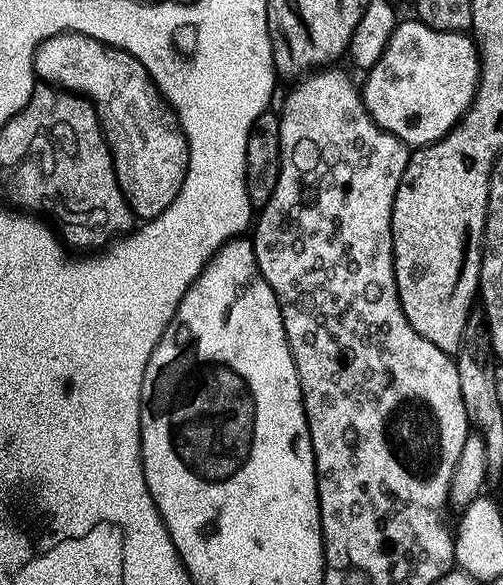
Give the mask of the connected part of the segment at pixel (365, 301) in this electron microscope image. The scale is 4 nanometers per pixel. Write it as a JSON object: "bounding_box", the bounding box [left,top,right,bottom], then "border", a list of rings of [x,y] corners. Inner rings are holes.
{"bounding_box":[251,66,471,482],"border":[[[326,66],[314,70],[298,79],[292,85],[285,105],[279,108],[281,117],[281,169],[279,182],[275,182],[275,194],[260,209],[251,232],[255,262],[275,298],[283,318],[283,330],[295,362],[295,370],[301,387],[301,401],[305,412],[361,412],[359,418],[359,470],[371,470],[371,476],[438,476],[449,482],[455,474],[456,464],[463,451],[463,444],[471,431],[467,410],[463,406],[463,394],[459,394],[459,370],[456,359],[450,353],[431,346],[427,338],[411,330],[411,322],[403,314],[399,294],[395,286],[395,266],[393,265],[393,239],[391,238],[391,210],[399,178],[407,170],[408,144],[404,144],[395,134],[383,130],[371,118],[361,99],[361,88],[344,72],[341,66]]]}

